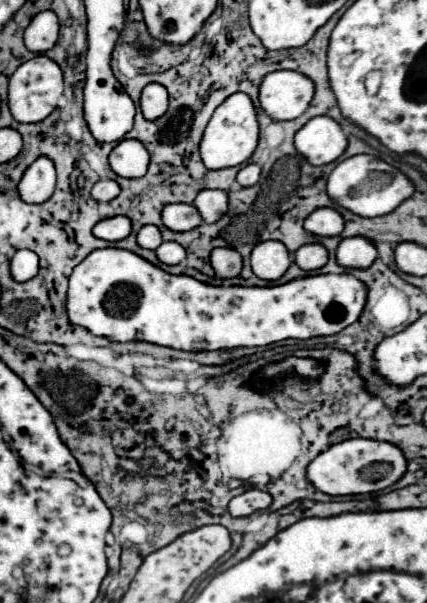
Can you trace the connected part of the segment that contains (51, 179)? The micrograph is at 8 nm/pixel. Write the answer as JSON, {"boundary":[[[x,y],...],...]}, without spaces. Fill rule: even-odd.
{"boundary":[[[35,160],[19,180],[19,194],[23,202],[45,202],[55,190],[55,166],[47,160]]]}

